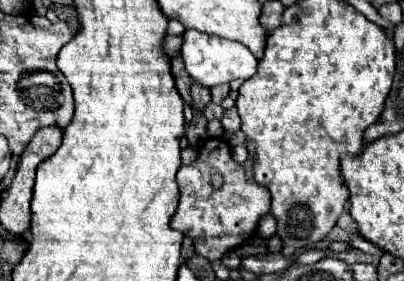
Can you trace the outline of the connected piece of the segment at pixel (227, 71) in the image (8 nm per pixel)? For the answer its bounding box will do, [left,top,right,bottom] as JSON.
[182,30,258,88]

